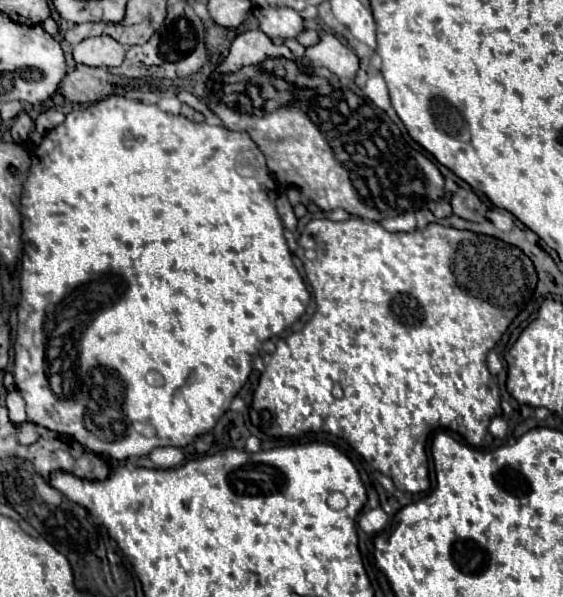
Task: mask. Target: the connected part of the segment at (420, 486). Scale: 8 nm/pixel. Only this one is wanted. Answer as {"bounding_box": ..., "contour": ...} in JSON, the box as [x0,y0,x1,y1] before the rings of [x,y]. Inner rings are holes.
{"bounding_box":[250,218,536,494],"contour":[[[328,218],[312,220],[310,224],[306,224],[304,234],[298,240],[298,246],[300,248],[296,254],[304,262],[306,276],[312,284],[314,300],[316,300],[318,308],[316,308],[316,314],[304,324],[302,330],[290,334],[286,338],[286,342],[280,342],[276,346],[274,354],[270,354],[266,358],[265,370],[260,375],[258,390],[254,390],[254,398],[252,398],[252,406],[250,406],[250,410],[254,412],[254,414],[250,414],[252,424],[260,432],[264,432],[268,436],[276,436],[276,438],[298,436],[298,434],[306,434],[306,432],[318,432],[318,430],[334,434],[334,436],[346,440],[374,470],[392,478],[392,482],[396,484],[398,490],[412,492],[412,494],[426,492],[430,488],[428,458],[426,458],[426,450],[424,450],[428,432],[432,432],[436,428],[452,430],[452,432],[458,432],[460,436],[464,436],[464,440],[470,446],[480,448],[484,444],[484,436],[488,432],[488,424],[490,424],[492,416],[502,414],[498,384],[490,384],[492,374],[486,368],[486,354],[502,338],[502,334],[506,332],[510,322],[518,316],[520,308],[524,308],[526,290],[536,286],[536,270],[534,270],[532,260],[520,248],[506,244],[494,236],[486,236],[486,234],[462,232],[462,230],[440,226],[440,224],[428,224],[424,230],[416,230],[412,234],[388,232],[380,224],[364,222],[360,218],[352,218],[348,222],[332,222]],[[334,386],[342,388],[342,398],[334,396]]]}

